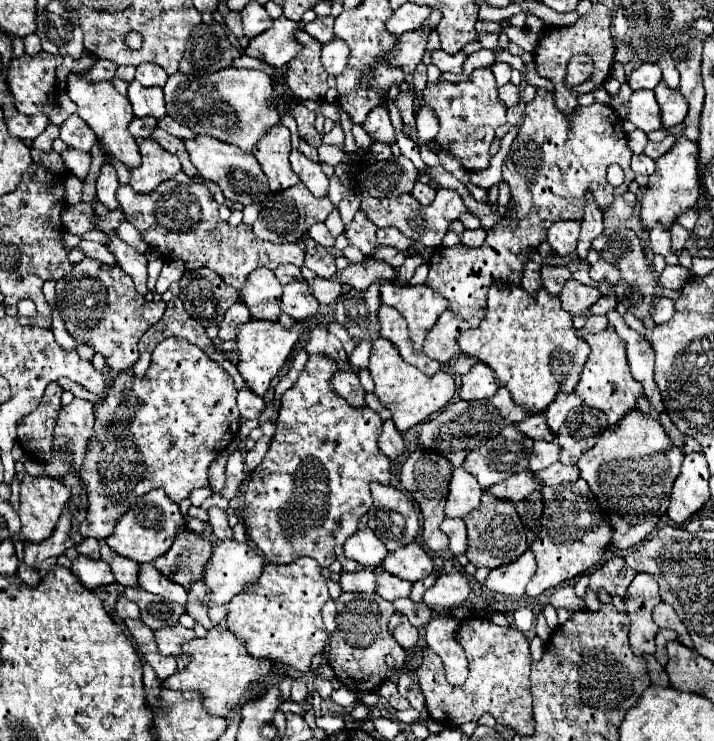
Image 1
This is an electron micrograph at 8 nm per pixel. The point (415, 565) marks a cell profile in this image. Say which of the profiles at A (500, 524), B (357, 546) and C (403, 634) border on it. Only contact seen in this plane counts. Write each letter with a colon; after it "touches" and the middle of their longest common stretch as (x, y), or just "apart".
A: apart
B: touches (383, 558)
C: apart

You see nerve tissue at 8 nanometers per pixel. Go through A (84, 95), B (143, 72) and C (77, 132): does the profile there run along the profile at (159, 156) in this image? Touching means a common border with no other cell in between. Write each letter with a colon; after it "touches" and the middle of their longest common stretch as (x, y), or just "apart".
A: touches (139, 153)
B: apart
C: apart

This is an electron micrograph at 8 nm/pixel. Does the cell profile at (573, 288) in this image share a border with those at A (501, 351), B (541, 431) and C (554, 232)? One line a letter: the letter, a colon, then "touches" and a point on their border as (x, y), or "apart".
A: touches (562, 307)
B: apart
C: apart

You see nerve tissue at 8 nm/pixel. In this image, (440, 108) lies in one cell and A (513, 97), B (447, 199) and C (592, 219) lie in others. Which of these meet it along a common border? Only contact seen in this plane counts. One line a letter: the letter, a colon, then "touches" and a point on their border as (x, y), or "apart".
A: touches (500, 99)
B: apart
C: apart

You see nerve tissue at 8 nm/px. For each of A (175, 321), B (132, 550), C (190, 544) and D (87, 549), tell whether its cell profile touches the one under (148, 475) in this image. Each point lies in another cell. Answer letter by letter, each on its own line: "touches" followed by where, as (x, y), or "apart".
A: touches (185, 339)
B: touches (136, 500)
C: apart
D: touches (92, 537)

